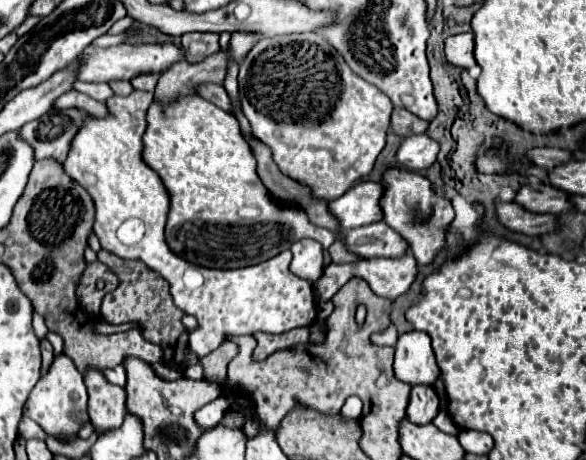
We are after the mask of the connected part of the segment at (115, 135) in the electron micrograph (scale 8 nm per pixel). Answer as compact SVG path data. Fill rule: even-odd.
M133 90L129 96L111 96L105 102L109 114L105 118L85 118L83 126L71 140L63 170L91 194L95 204L93 232L97 234L101 248L125 260L143 260L171 284L175 306L185 314L195 316L199 322L199 328L189 336L189 348L199 360L219 348L227 334L283 334L299 326L311 326L317 318L315 292L311 282L289 270L289 250L251 268L207 270L191 266L183 258L175 256L163 242L163 226L169 210L167 190L163 188L161 178L141 158L141 138L147 128L145 114L151 102L153 92L141 90ZM127 218L139 218L145 224L145 236L133 246L119 242L115 236L117 228Z

